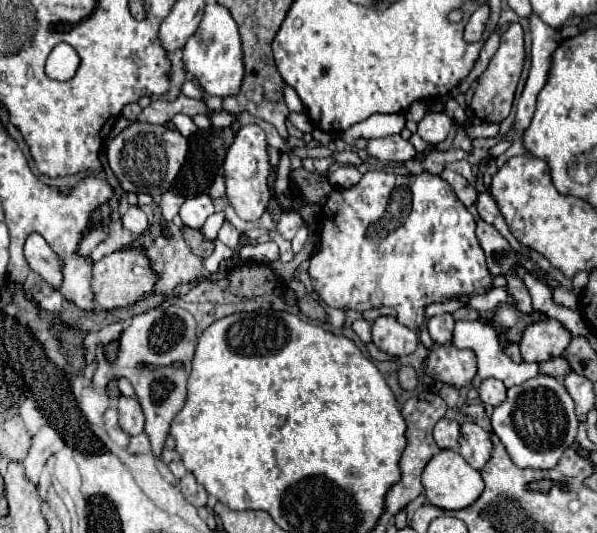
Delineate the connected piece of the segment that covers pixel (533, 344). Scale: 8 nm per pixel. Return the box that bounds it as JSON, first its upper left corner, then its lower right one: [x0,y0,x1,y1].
[520,319,572,363]

